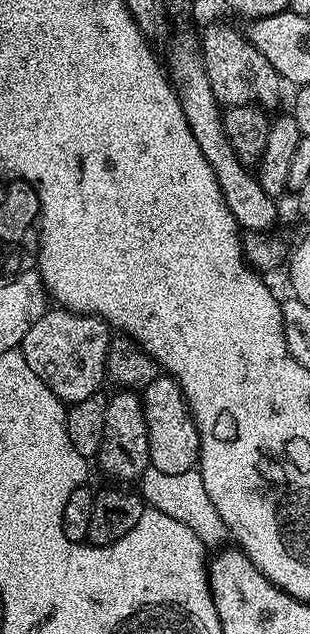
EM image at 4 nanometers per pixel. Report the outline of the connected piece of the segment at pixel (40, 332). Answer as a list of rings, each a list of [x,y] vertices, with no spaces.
[[[49,308],[35,324],[31,324],[31,328],[27,328],[27,336],[23,336],[19,349],[31,372],[35,372],[35,376],[39,376],[39,380],[43,380],[62,402],[72,404],[87,400],[87,396],[98,393],[101,385],[106,385],[105,365],[110,337],[109,323],[93,314]]]

